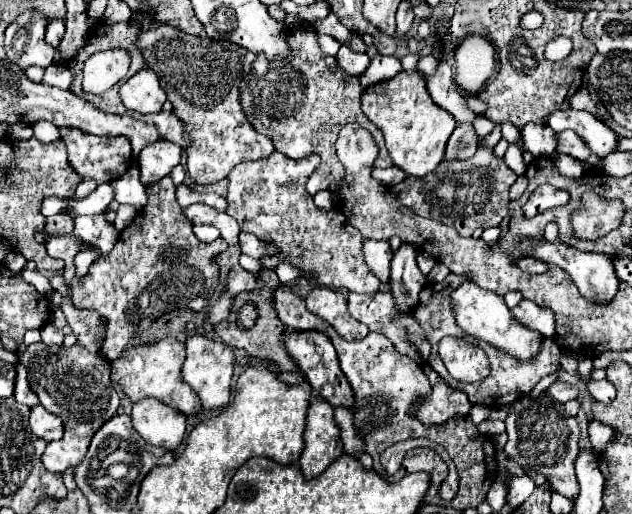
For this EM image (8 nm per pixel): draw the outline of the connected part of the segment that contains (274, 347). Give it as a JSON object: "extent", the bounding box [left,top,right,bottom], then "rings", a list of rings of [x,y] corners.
{"extent":[215,271,297,372],"rings":[[[275,271],[263,272],[262,274],[264,273],[265,286],[260,287],[261,298],[257,300],[261,318],[257,320],[255,328],[251,328],[251,330],[241,330],[241,328],[235,324],[235,318],[227,318],[225,322],[219,322],[219,324],[215,326],[215,332],[217,332],[217,336],[219,336],[229,348],[243,348],[243,350],[247,350],[247,352],[249,352],[251,356],[255,356],[255,358],[267,358],[267,360],[279,364],[279,366],[281,366],[283,370],[287,370],[287,372],[297,372],[297,366],[295,366],[293,358],[285,352],[285,332],[287,332],[287,330],[285,330],[285,326],[281,324],[281,320],[277,318],[275,302],[273,302],[273,292],[275,292],[275,288],[279,286],[279,278],[277,278]]]}

